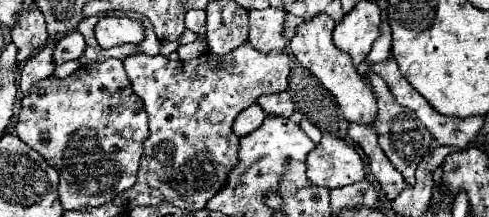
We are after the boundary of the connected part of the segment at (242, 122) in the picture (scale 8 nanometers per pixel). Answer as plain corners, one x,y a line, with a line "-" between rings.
254,103
254,105
250,105
248,109
244,109
244,111
236,117
232,129
234,129
234,133
236,133
238,137
244,137
244,135
256,131
256,129
262,125
264,117
266,117
266,113
262,111
262,107
260,107
258,103

